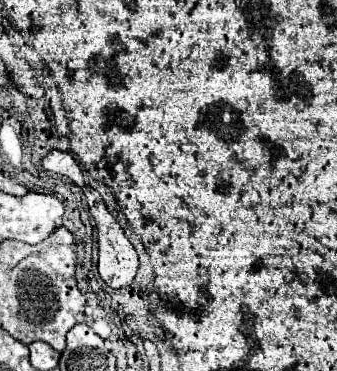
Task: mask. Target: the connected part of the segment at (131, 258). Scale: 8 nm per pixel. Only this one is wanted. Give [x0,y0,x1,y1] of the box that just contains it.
[84,186,138,288]

